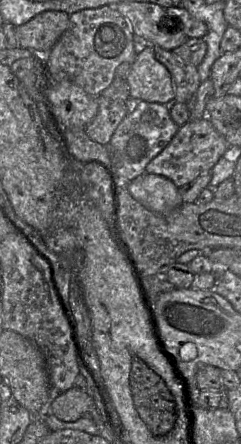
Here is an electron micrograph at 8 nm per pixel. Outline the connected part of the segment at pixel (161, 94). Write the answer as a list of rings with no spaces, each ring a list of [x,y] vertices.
[[[137,44],[137,56],[128,75],[129,96],[133,102],[170,105],[175,102],[175,86],[168,69],[159,62],[153,45]]]

